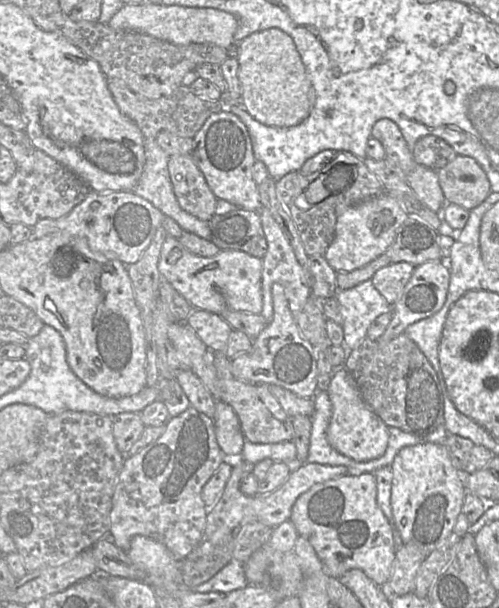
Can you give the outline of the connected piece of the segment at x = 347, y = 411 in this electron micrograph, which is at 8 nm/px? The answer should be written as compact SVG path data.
M346 369L335 373L327 393L332 403L332 416L327 430L330 445L359 462L381 457L388 446L389 427L366 404L351 373Z

